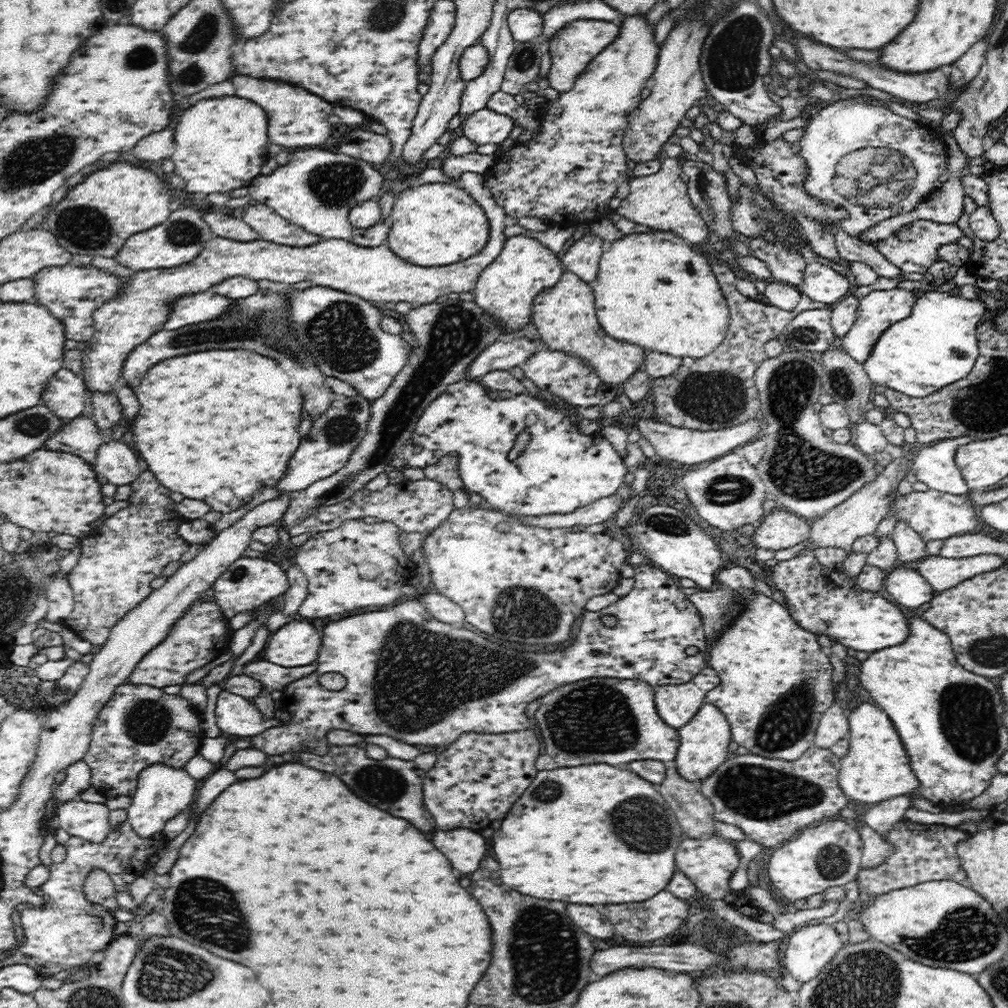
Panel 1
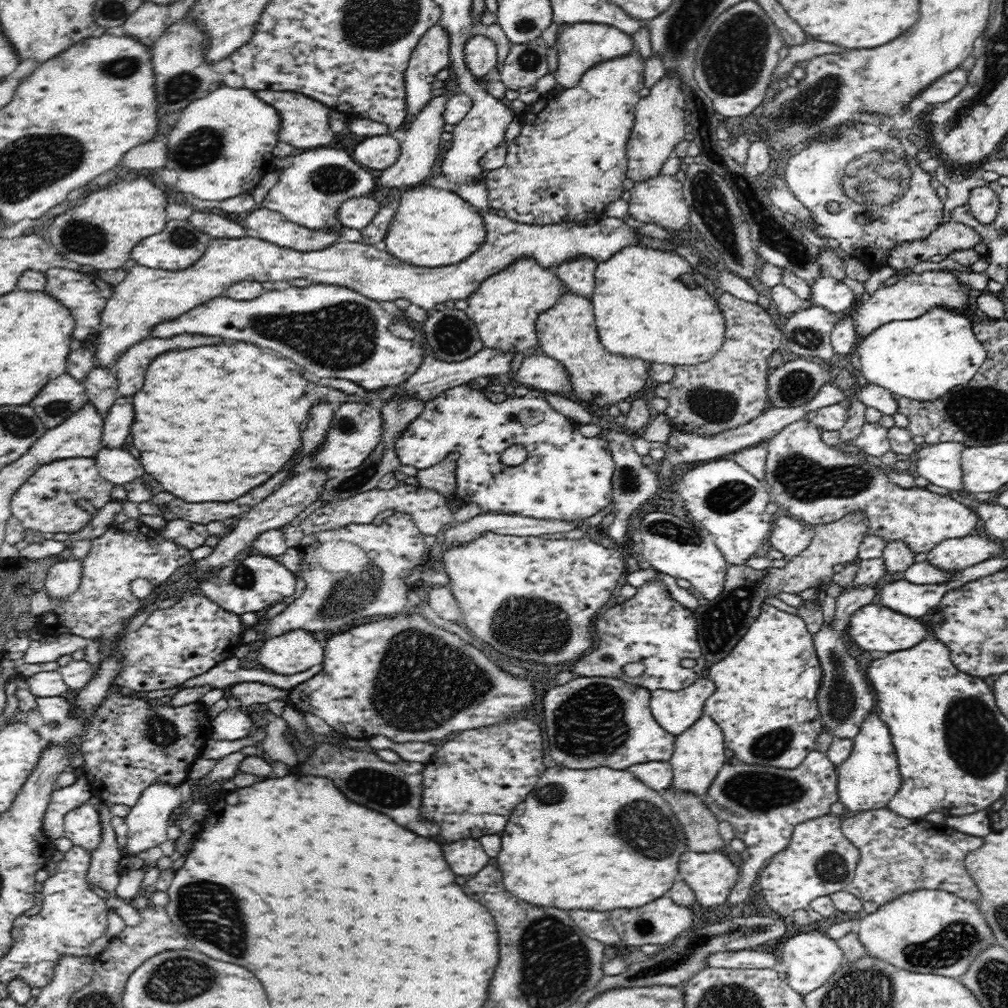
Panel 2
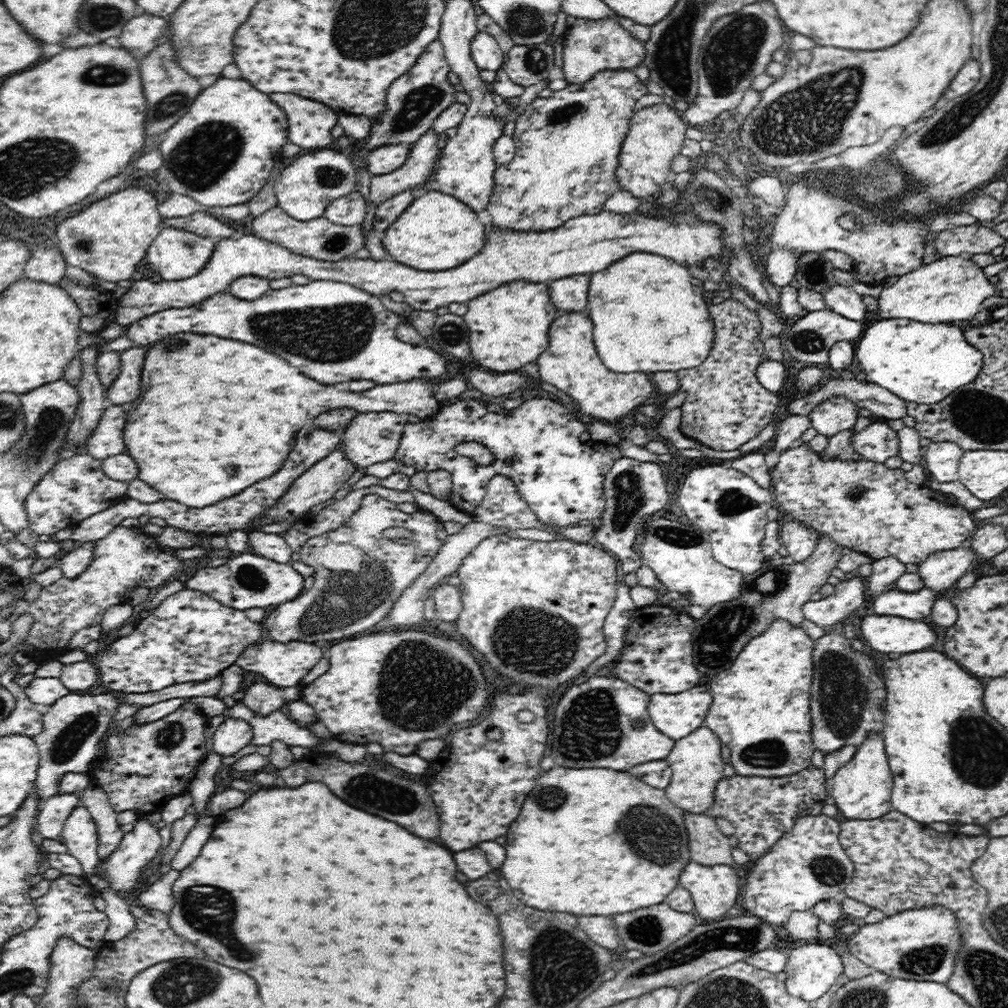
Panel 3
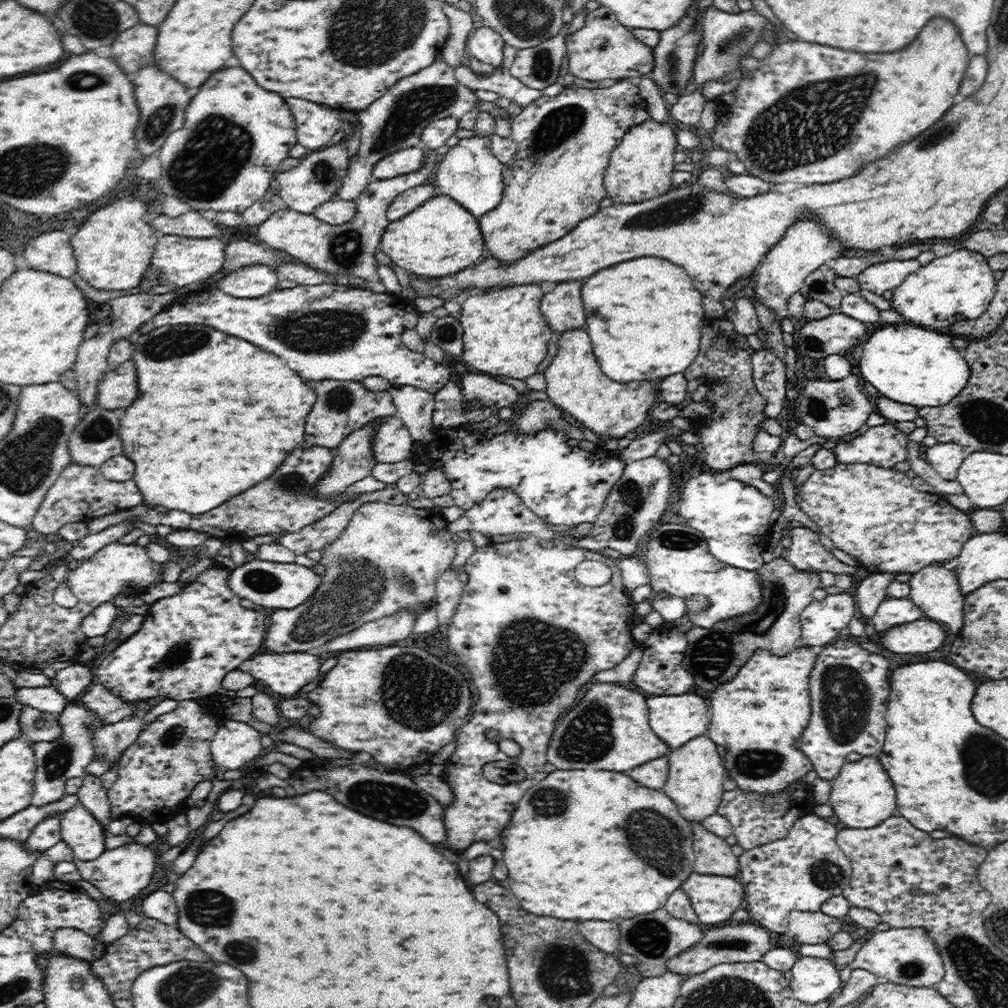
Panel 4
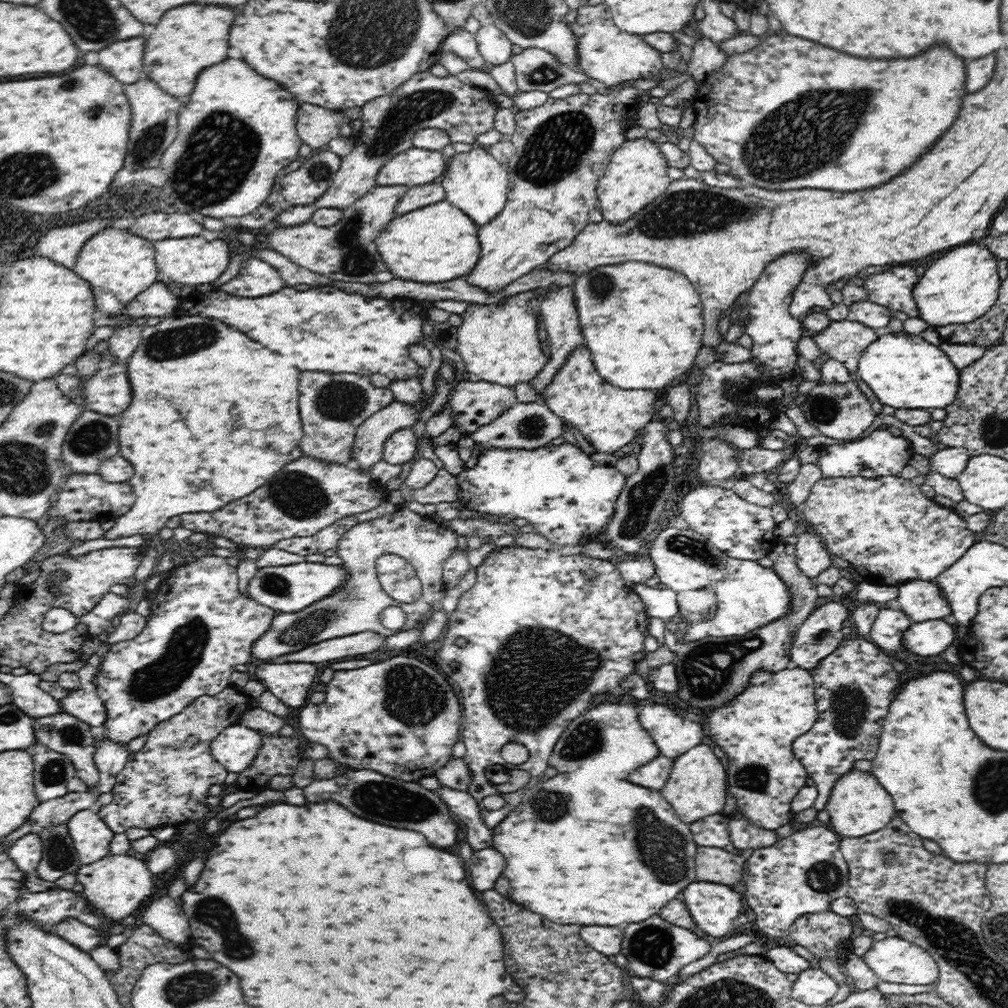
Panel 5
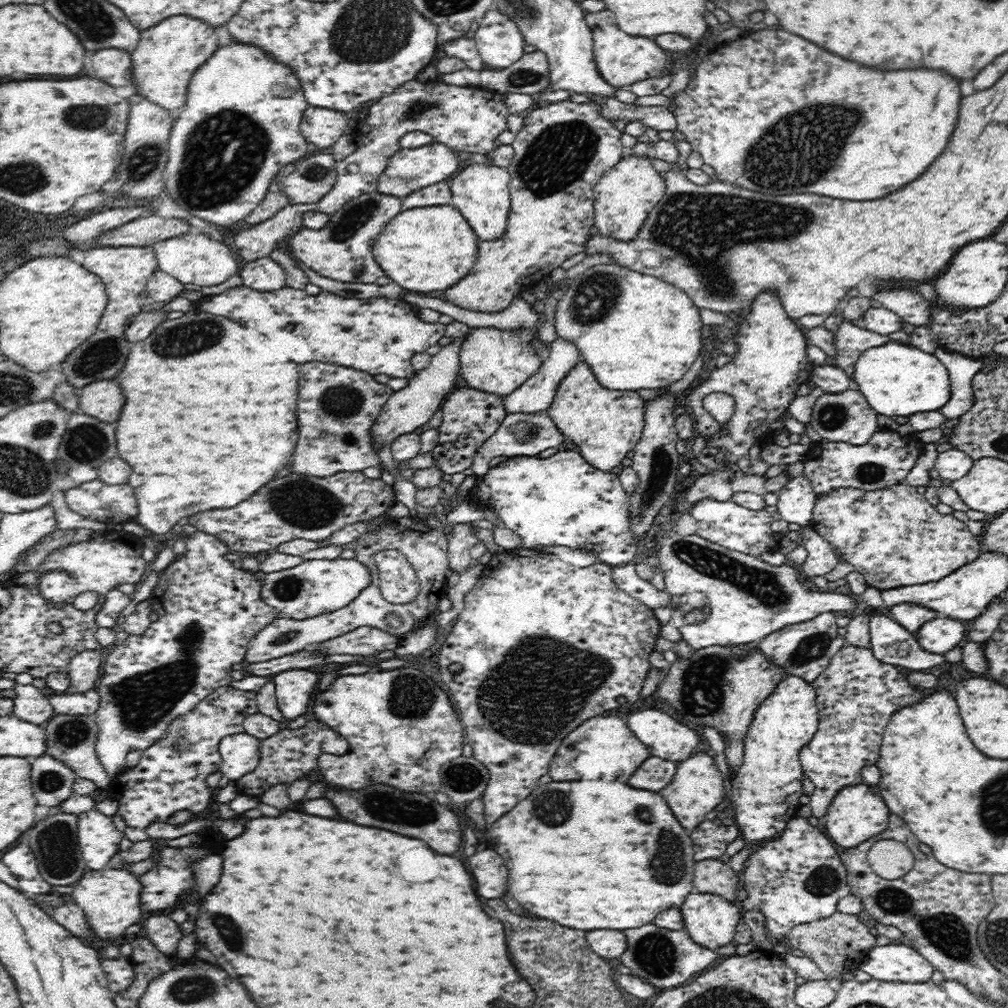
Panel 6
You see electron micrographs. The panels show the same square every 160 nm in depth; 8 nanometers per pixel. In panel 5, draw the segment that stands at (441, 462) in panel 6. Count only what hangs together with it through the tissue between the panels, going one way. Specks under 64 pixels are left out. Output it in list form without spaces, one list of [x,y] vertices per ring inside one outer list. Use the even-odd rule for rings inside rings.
[[[463,381],[449,394],[447,406],[452,413],[452,427],[458,428],[464,438],[493,423],[516,403],[513,387]]]

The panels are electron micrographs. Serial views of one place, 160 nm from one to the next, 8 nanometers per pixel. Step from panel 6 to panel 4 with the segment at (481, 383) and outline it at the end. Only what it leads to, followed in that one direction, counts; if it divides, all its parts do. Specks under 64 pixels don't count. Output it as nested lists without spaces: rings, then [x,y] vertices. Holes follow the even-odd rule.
[[[522,284],[484,293],[470,293],[461,298],[462,312],[459,321],[464,329],[462,355],[468,366],[474,366],[480,372],[523,380],[532,373],[536,374],[536,368],[546,358],[548,341],[553,334],[541,313],[541,300],[544,294],[540,284]]]

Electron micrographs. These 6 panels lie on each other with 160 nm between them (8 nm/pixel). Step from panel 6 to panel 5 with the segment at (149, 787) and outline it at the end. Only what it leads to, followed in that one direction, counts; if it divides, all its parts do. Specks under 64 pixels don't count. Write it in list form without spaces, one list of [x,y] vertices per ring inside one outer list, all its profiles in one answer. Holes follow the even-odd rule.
[[[226,687],[214,696],[204,695],[196,699],[188,710],[172,716],[168,721],[160,722],[148,735],[144,747],[135,754],[129,755],[128,762],[118,773],[116,784],[111,790],[114,798],[110,804],[97,809],[99,817],[115,832],[124,834],[129,828],[153,829],[161,826],[202,822],[214,813],[214,806],[206,803],[213,784],[221,784],[227,770],[211,753],[211,742],[228,726],[241,722],[241,717],[255,707],[254,699],[239,688]]]

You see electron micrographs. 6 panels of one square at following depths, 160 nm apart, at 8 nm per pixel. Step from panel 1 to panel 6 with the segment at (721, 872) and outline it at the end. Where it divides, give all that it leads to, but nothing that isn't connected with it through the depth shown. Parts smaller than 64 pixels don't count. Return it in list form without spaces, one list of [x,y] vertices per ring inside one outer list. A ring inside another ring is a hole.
[[[693,892],[682,904],[684,929],[697,945],[713,950],[732,942],[742,908],[716,894]]]

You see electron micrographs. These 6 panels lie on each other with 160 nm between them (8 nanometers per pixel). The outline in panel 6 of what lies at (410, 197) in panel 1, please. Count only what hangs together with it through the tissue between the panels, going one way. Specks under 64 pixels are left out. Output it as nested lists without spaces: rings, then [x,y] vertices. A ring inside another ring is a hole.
[[[451,204],[401,210],[374,242],[374,260],[407,291],[442,292],[464,278],[478,258],[480,241],[462,216]]]

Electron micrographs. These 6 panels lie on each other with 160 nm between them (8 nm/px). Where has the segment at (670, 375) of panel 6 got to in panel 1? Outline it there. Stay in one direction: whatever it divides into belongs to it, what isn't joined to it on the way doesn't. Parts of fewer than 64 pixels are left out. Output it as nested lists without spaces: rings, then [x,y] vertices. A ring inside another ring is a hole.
[[[662,231],[658,234],[630,234],[624,236],[621,240],[616,240],[610,246],[610,250],[603,252],[599,266],[597,277],[590,283],[595,300],[595,313],[604,329],[604,332],[616,339],[617,341],[628,342],[630,344],[638,344],[645,352],[656,351],[662,354],[668,354],[680,358],[702,358],[716,350],[722,341],[726,338],[729,331],[730,309],[724,293],[720,290],[720,285],[708,265],[707,256],[704,253],[696,253],[691,244],[680,239],[671,231]]]

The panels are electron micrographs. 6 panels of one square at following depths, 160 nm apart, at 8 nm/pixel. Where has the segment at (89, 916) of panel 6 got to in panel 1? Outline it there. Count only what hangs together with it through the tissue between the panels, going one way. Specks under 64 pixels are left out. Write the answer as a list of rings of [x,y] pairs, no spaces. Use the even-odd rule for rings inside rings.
[[[152,765],[140,772],[137,780],[137,788],[131,798],[131,805],[126,809],[127,821],[132,825],[132,830],[140,838],[155,837],[162,833],[164,824],[177,814],[180,814],[188,804],[193,804],[194,794],[196,794],[196,779],[190,777],[185,769],[176,769],[168,765]]]

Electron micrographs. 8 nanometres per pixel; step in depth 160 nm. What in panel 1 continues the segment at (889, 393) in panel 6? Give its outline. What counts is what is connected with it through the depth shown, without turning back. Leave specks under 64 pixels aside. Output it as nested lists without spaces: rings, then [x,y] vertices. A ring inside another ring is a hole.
[[[946,290],[925,292],[922,297],[918,295],[912,312],[884,330],[862,363],[873,386],[884,386],[912,398],[924,398],[967,378],[979,357],[976,329],[981,324],[980,317],[986,314],[984,306],[982,301],[966,300],[961,296],[950,295],[950,291],[946,293]]]

